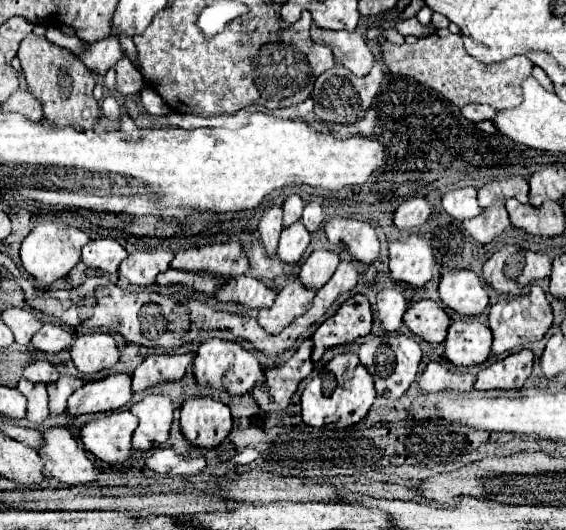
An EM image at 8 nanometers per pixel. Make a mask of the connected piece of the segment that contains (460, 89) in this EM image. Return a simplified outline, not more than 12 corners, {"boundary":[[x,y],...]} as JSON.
{"boundary":[[449,29],[413,45],[385,41],[393,75],[441,93],[459,109],[523,101],[533,63],[471,59]]}

